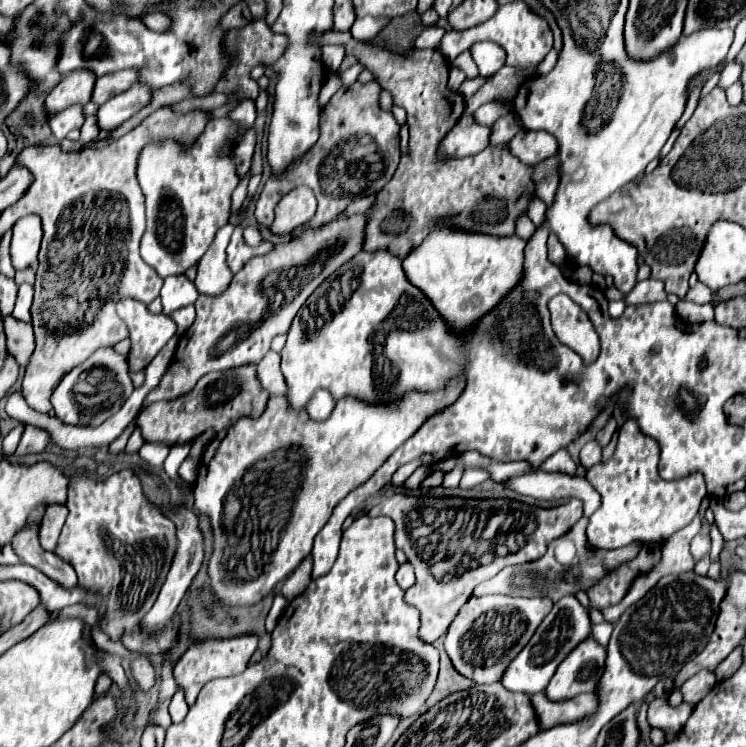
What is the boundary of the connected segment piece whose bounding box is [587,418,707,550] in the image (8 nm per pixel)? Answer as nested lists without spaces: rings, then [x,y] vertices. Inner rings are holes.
[[[635,418],[627,420],[627,426],[621,426],[619,442],[613,452],[613,456],[607,462],[599,462],[587,470],[587,480],[595,486],[595,490],[601,494],[601,508],[589,518],[587,526],[587,542],[591,548],[597,550],[615,550],[621,546],[627,546],[631,542],[659,542],[663,544],[671,534],[687,526],[699,512],[699,504],[705,498],[705,482],[701,474],[685,476],[675,482],[667,482],[657,472],[659,464],[659,442],[655,442],[651,436],[643,434],[639,430],[639,424]]]

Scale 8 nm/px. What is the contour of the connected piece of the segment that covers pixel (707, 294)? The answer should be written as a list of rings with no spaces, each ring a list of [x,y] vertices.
[[[695,286],[685,294],[683,300],[695,302],[695,304],[715,304],[715,294],[707,286]]]

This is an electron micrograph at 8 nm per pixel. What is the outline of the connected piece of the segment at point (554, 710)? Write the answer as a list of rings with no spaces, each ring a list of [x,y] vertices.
[[[539,692],[531,696],[531,702],[535,706],[541,730],[547,730],[559,724],[579,722],[587,716],[597,714],[597,708],[599,708],[597,694],[579,694],[567,702],[551,702],[547,700],[545,692]]]

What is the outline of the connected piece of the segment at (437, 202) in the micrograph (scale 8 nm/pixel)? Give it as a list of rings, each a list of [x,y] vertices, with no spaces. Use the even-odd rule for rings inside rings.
[[[357,42],[353,48],[353,56],[375,76],[383,90],[391,92],[393,102],[407,110],[409,122],[409,156],[401,158],[391,182],[383,186],[377,194],[373,208],[369,210],[369,224],[365,230],[365,250],[389,250],[391,254],[405,258],[411,248],[415,248],[427,236],[429,228],[437,222],[453,222],[455,226],[463,226],[465,230],[495,234],[495,236],[511,236],[515,230],[515,218],[527,210],[527,202],[535,190],[531,182],[531,166],[525,166],[519,158],[511,156],[505,146],[491,146],[485,152],[469,158],[451,158],[451,160],[437,160],[435,150],[441,138],[453,128],[453,124],[461,118],[465,110],[465,98],[459,92],[449,90],[449,62],[439,54],[439,50],[419,50],[411,48],[407,54],[395,54],[381,46]]]

